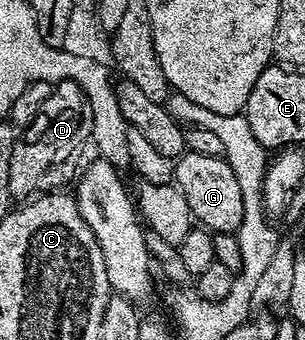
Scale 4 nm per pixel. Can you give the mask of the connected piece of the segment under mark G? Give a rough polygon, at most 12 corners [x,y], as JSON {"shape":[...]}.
{"shape":[[186,150],[175,183],[194,220],[236,233],[243,189],[223,157]]}

